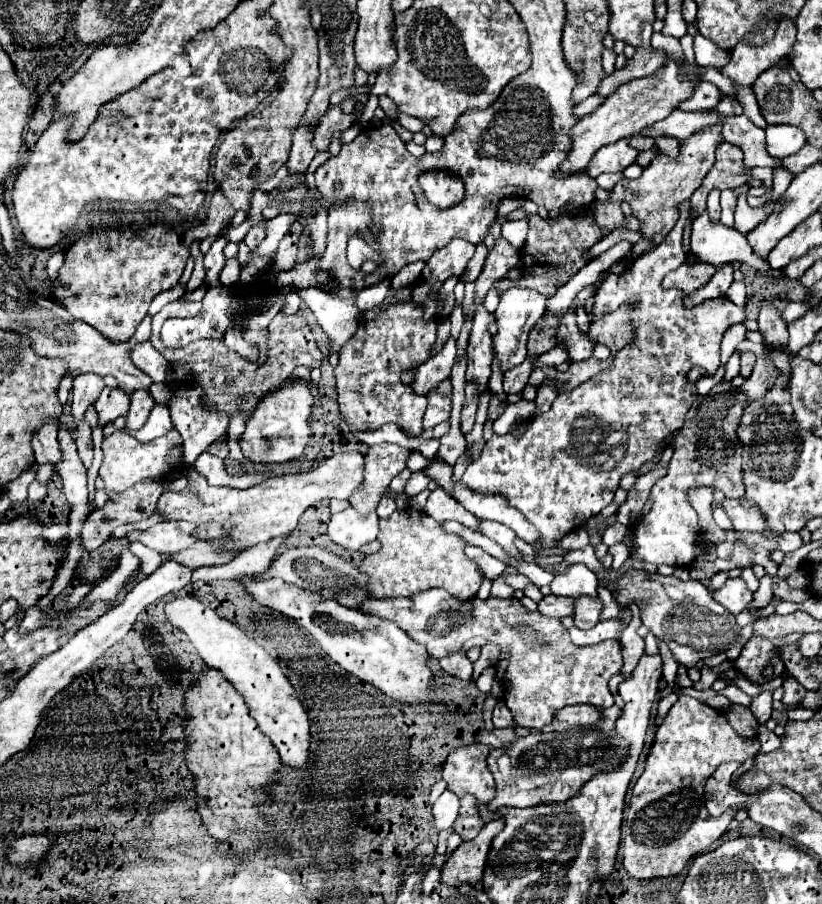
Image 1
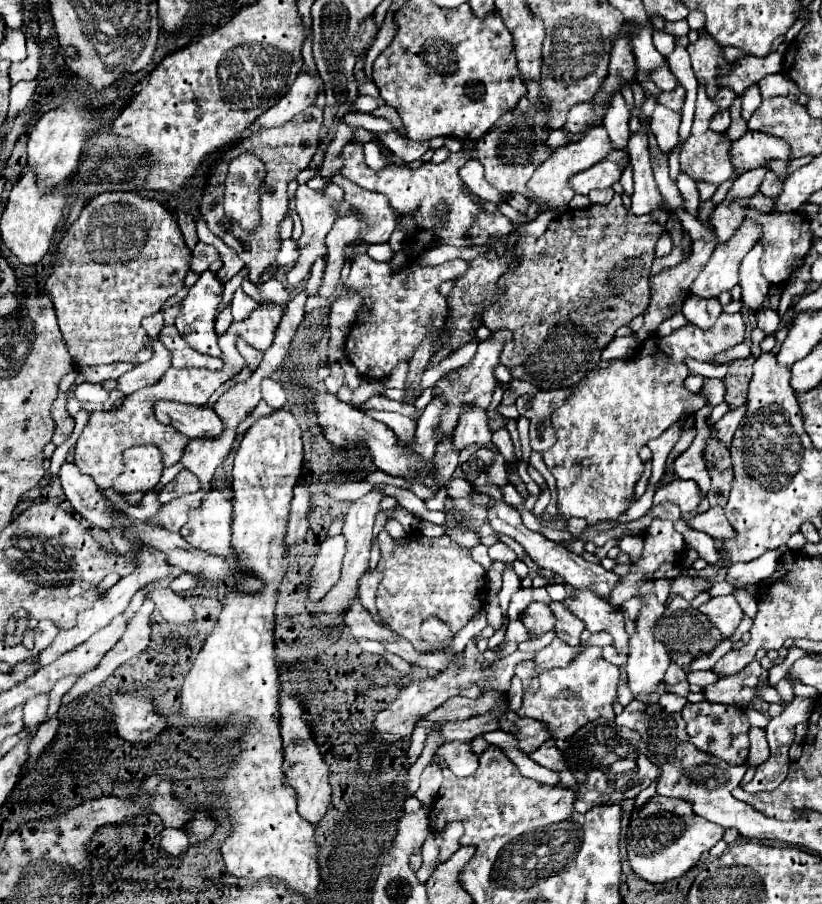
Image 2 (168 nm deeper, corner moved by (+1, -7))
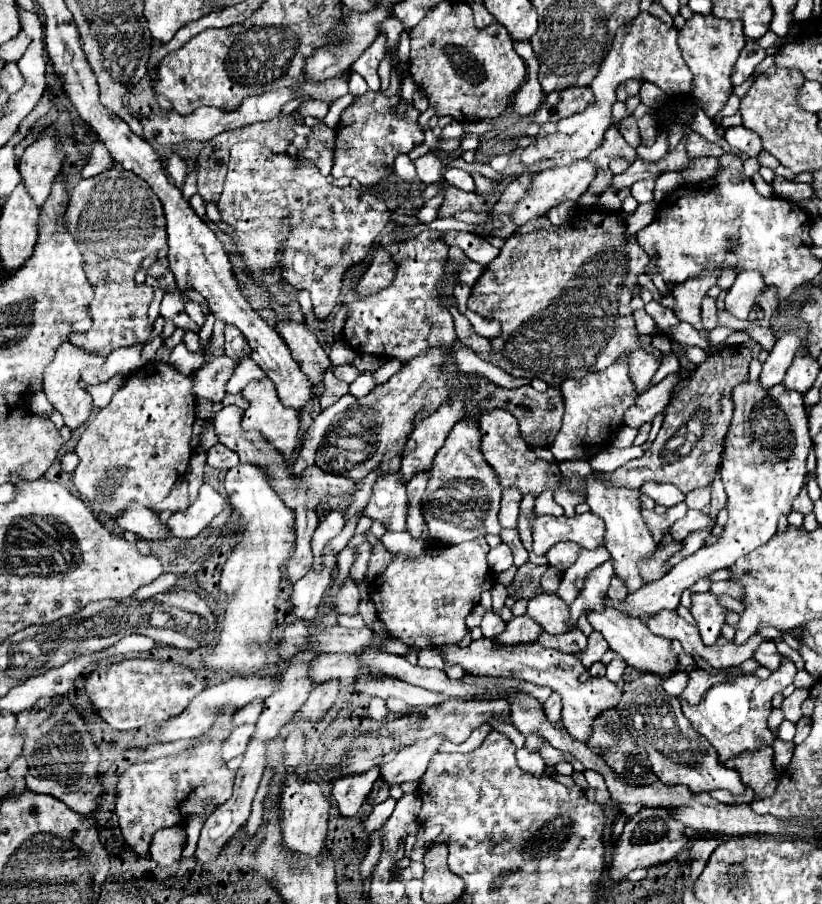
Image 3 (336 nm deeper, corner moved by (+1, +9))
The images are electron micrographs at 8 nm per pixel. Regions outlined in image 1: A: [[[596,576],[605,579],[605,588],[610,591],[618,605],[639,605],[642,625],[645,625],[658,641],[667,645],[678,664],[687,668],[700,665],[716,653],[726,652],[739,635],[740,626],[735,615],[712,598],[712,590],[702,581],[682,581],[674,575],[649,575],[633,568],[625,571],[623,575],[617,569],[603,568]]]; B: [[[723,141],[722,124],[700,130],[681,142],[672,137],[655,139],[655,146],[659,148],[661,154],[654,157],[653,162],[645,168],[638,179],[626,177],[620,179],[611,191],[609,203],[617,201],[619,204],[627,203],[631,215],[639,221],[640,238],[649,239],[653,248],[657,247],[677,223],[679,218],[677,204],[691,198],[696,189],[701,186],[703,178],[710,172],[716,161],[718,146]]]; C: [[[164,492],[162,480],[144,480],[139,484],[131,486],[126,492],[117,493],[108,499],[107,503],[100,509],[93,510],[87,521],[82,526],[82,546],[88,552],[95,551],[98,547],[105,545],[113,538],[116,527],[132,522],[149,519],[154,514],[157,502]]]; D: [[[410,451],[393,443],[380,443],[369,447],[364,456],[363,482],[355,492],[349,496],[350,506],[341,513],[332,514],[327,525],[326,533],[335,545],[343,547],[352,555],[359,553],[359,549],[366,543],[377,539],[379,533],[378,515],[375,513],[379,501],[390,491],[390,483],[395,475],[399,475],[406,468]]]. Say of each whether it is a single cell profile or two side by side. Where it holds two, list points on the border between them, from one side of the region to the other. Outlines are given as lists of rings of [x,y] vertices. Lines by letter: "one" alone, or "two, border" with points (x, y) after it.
A: one
B: two, border (680, 142), (679, 152), (675, 158), (665, 153), (661, 154)
C: one
D: two, border (349, 506), (352, 506), (363, 515), (374, 512)

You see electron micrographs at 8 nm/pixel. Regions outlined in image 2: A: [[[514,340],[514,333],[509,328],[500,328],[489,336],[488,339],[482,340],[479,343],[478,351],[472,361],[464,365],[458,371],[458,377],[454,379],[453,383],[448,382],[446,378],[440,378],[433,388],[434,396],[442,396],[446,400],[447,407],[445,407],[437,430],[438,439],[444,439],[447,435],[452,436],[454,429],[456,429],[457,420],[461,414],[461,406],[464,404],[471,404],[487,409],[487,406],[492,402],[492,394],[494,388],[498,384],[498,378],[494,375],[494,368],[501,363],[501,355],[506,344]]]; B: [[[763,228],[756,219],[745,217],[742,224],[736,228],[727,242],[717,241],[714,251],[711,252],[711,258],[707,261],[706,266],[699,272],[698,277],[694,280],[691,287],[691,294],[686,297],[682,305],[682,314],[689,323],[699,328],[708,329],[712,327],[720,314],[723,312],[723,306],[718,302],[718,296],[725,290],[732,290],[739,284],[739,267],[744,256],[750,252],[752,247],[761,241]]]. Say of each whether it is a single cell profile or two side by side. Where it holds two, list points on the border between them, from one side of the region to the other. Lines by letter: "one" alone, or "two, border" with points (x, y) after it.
A: one
B: two, border (691, 293), (701, 297), (717, 297)

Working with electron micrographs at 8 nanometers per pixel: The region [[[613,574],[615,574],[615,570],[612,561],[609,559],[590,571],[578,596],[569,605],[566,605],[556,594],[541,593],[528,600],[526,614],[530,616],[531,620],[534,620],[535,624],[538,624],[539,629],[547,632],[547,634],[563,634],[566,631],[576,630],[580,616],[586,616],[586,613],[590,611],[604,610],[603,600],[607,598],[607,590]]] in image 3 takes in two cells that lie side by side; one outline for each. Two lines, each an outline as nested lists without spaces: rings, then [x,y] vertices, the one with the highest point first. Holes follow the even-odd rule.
[[[610,559],[590,571],[578,596],[569,604],[570,617],[567,617],[567,631],[576,630],[580,616],[586,616],[587,612],[604,610],[603,600],[607,598],[613,574],[615,570]]]
[[[541,593],[528,600],[526,614],[547,634],[563,634],[567,631],[570,607],[556,594]]]

